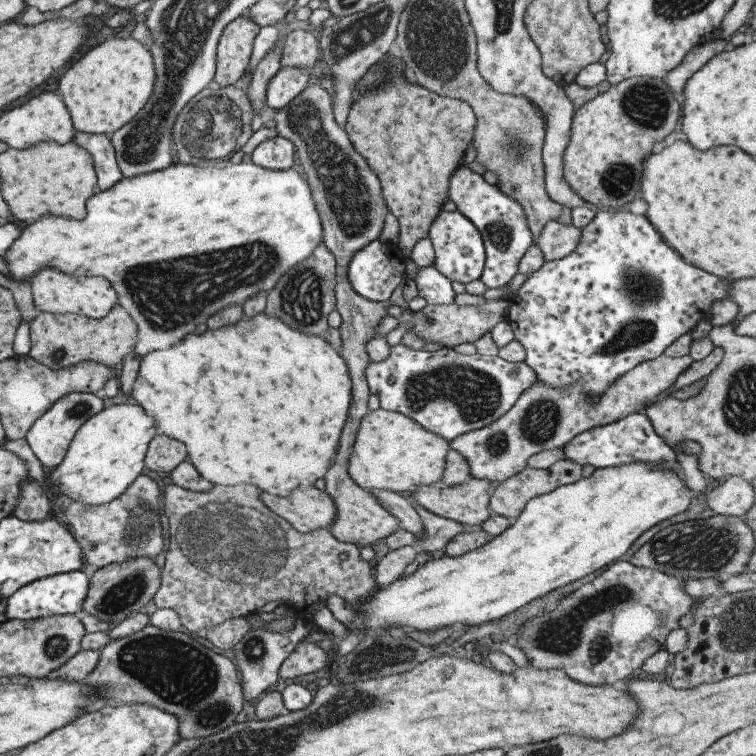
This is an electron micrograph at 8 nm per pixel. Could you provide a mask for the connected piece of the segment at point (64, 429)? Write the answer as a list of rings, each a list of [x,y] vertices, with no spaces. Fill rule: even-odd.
[[[69,393],[58,398],[44,413],[41,413],[41,416],[37,417],[37,420],[33,421],[29,430],[24,434],[24,438],[29,448],[31,448],[33,456],[39,460],[39,464],[45,471],[52,469],[61,462],[73,433],[85,420],[101,411],[102,408],[100,394]]]

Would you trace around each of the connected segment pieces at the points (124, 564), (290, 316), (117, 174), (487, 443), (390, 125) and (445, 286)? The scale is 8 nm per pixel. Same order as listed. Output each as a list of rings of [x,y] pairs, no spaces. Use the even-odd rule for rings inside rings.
[[[133,558],[99,567],[89,580],[89,588],[83,598],[81,611],[91,614],[105,623],[119,623],[131,615],[139,613],[139,610],[153,599],[153,594],[157,592],[159,584],[159,568],[155,565],[154,560],[147,560],[147,558]]]
[[[321,242],[313,247],[306,259],[291,266],[285,276],[277,280],[277,284],[269,290],[265,300],[265,312],[277,316],[287,326],[299,332],[323,336],[328,327],[326,318],[334,309],[334,274],[335,259],[331,251]]]
[[[73,131],[73,140],[70,142],[83,146],[83,150],[87,150],[91,154],[96,186],[99,191],[107,190],[123,178],[117,162],[115,162],[114,150],[107,135],[83,134],[83,132]]]
[[[661,354],[620,376],[596,403],[587,403],[578,387],[552,389],[537,381],[519,395],[503,416],[483,428],[456,436],[448,442],[448,446],[466,460],[471,478],[486,480],[492,485],[503,483],[510,476],[520,473],[531,455],[562,449],[583,431],[608,425],[641,408],[647,400],[669,388],[692,362],[689,355],[670,358]]]
[[[394,49],[387,55],[389,55],[389,62],[385,62],[385,68],[389,68],[387,80],[381,84],[381,88],[357,96],[357,100],[348,107],[348,115],[342,128],[349,136],[349,142],[355,148],[355,152],[361,154],[371,172],[377,176],[388,212],[397,219],[396,246],[401,253],[410,254],[416,242],[427,236],[430,224],[448,198],[449,176],[463,163],[476,120],[467,102],[433,94],[418,84],[403,80],[403,61],[398,58]]]
[[[431,265],[416,266],[417,275],[414,275],[418,296],[427,305],[448,305],[453,303],[456,295],[451,289],[451,283],[442,277]]]

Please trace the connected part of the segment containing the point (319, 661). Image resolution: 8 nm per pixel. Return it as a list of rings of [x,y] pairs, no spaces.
[[[313,643],[298,644],[281,662],[278,676],[282,679],[293,679],[309,673],[321,674],[328,665],[329,654]]]

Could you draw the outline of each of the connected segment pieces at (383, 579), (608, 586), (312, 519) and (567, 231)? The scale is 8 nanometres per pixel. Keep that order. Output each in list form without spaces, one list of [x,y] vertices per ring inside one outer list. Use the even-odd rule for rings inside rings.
[[[412,544],[406,548],[390,550],[386,556],[374,562],[373,576],[377,587],[384,588],[394,582],[403,573],[405,565],[415,560],[418,553]]]
[[[625,560],[621,562],[613,562],[609,564],[609,568],[605,568],[601,574],[595,576],[593,580],[587,584],[583,584],[577,590],[567,594],[567,596],[560,598],[555,603],[555,608],[553,610],[547,610],[539,612],[537,616],[528,618],[523,622],[515,632],[514,640],[510,639],[510,642],[520,649],[528,662],[528,666],[534,669],[551,669],[557,668],[565,672],[565,675],[574,682],[581,685],[620,685],[624,678],[627,678],[633,670],[641,667],[641,664],[645,662],[645,658],[649,658],[651,654],[659,652],[664,647],[664,641],[667,634],[672,630],[678,629],[679,618],[683,614],[689,614],[691,610],[691,604],[693,604],[692,598],[689,598],[689,594],[685,594],[685,588],[683,588],[683,579],[677,579],[669,574],[664,574],[663,572],[658,572],[655,570],[645,569],[642,567],[635,567]]]
[[[309,485],[295,487],[283,496],[261,491],[260,501],[274,514],[286,520],[297,532],[327,529],[335,516],[330,496]]]
[[[549,221],[541,228],[541,232],[533,237],[532,244],[541,251],[545,261],[559,260],[575,248],[580,230],[572,224],[562,225]]]

